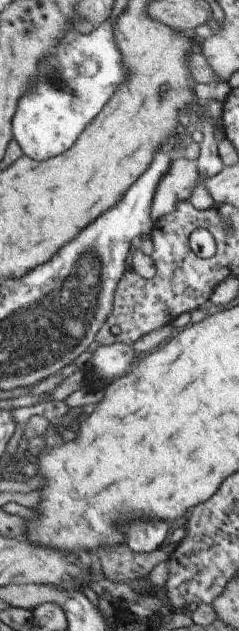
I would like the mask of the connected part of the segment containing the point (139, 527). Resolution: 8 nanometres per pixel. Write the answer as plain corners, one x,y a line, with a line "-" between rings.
167,522
135,523
127,525
126,545
137,554
149,554
163,547
169,525

